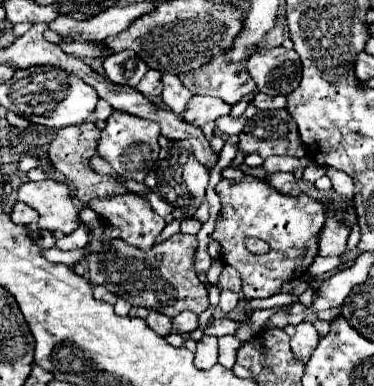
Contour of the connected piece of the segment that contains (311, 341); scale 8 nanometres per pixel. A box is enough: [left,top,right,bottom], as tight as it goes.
[290,321,320,363]

